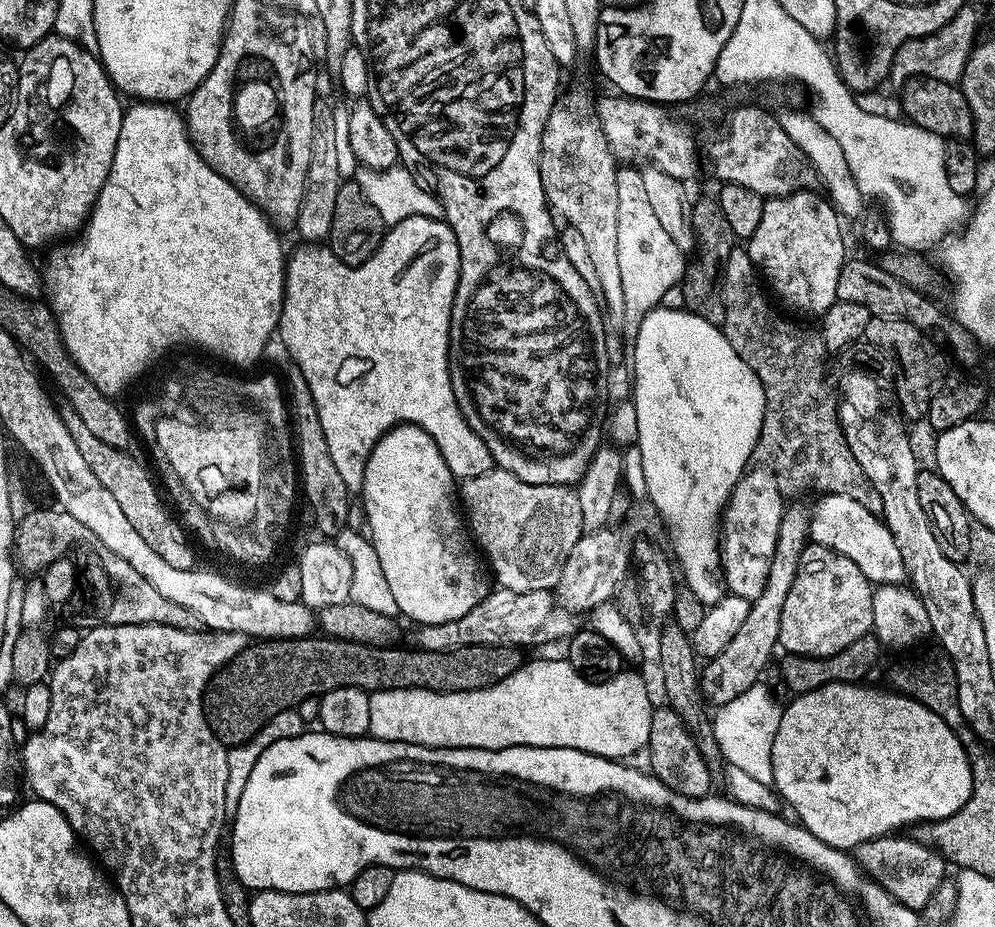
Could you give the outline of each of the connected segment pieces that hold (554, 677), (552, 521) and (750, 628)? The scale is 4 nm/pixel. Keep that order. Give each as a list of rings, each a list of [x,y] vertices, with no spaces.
[[[567,659],[560,660],[532,660],[521,664],[514,674],[506,677],[501,684],[492,684],[482,690],[470,690],[469,692],[431,692],[430,690],[418,690],[417,688],[403,688],[402,690],[382,690],[378,694],[370,695],[370,726],[369,733],[376,738],[387,738],[394,742],[406,742],[407,744],[421,744],[427,748],[509,748],[510,746],[534,746],[535,748],[573,748],[589,752],[595,756],[605,756],[607,760],[623,761],[632,758],[635,752],[643,753],[648,747],[650,738],[650,718],[654,711],[654,703],[648,697],[648,684],[639,676],[639,671],[622,670],[605,684],[596,684],[593,680],[587,680],[581,672],[574,670]]]
[[[493,467],[491,472],[463,481],[458,488],[458,500],[495,583],[497,580],[500,588],[511,592],[555,589],[562,578],[562,570],[566,570],[570,550],[578,546],[586,532],[575,487],[522,482],[522,478],[510,474],[505,468]]]
[[[800,502],[785,507],[782,526],[778,526],[778,542],[774,548],[774,562],[770,564],[770,575],[766,587],[758,599],[752,601],[750,614],[746,614],[746,622],[734,634],[734,639],[722,650],[722,654],[711,657],[703,665],[699,677],[700,690],[709,705],[719,706],[726,702],[734,702],[738,694],[750,690],[750,686],[761,683],[764,667],[772,660],[772,651],[777,651],[782,626],[782,606],[790,594],[790,586],[794,586],[794,578],[798,574],[798,566],[805,548],[810,543],[808,535],[809,509],[803,508]]]

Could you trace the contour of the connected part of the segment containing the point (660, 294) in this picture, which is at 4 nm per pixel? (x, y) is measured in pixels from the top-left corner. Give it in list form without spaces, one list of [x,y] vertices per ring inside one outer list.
[[[628,166],[617,171],[618,178],[618,266],[622,269],[622,298],[626,302],[623,331],[635,338],[645,312],[661,307],[666,290],[677,287],[686,271],[686,256],[674,246],[670,234],[660,231],[660,223],[646,198],[640,172]]]

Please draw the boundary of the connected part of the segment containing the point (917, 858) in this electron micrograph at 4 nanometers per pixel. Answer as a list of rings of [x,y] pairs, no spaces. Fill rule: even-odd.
[[[904,834],[879,836],[862,842],[854,849],[854,859],[867,875],[878,881],[898,903],[905,904],[908,908],[925,908],[946,882],[944,857],[936,849],[927,848],[925,844]]]

